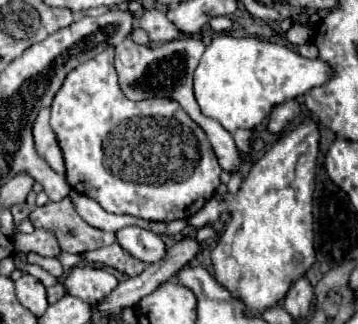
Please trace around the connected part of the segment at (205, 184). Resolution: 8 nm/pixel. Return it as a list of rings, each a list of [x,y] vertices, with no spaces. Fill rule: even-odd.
[[[108,47],[108,51],[102,51],[94,59],[70,71],[52,101],[50,125],[64,155],[66,179],[72,189],[92,197],[108,213],[134,215],[160,223],[190,219],[212,199],[216,187],[220,185],[222,169],[216,161],[214,149],[204,131],[182,111],[176,101],[146,99],[134,103],[124,99],[112,59],[114,47]]]

